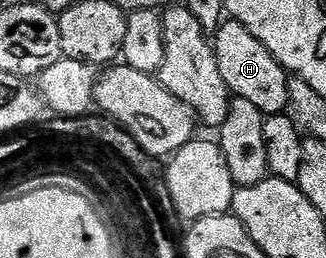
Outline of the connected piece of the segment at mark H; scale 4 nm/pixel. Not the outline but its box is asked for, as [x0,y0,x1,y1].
[214,20,289,114]

